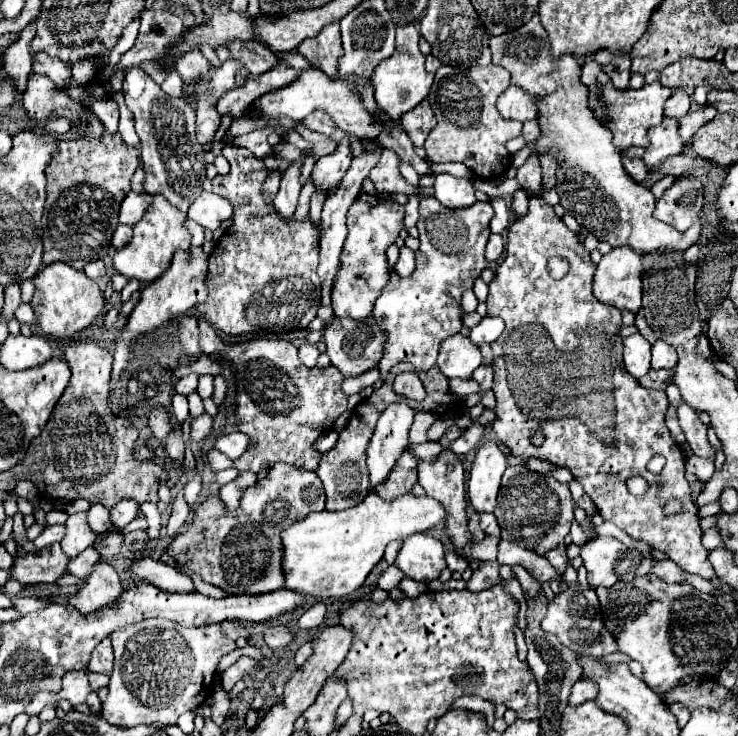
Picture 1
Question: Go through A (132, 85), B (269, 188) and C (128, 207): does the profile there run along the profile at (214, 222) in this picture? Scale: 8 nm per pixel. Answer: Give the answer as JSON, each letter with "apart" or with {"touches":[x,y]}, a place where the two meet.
{"A":{"touches":[193,201]},"B":"apart","C":"apart"}

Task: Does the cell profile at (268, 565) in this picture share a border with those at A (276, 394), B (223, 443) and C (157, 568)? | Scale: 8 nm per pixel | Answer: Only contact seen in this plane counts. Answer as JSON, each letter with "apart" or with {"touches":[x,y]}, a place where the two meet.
{"A":{"touches":[292,465]},"B":"apart","C":{"touches":[180,570]}}

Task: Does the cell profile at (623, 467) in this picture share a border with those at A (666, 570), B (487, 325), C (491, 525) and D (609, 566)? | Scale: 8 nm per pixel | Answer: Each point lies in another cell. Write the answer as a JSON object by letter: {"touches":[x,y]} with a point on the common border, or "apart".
{"A":{"touches":[677,564]},"B":{"touches":[503,326]},"C":"apart","D":{"touches":[649,544]}}

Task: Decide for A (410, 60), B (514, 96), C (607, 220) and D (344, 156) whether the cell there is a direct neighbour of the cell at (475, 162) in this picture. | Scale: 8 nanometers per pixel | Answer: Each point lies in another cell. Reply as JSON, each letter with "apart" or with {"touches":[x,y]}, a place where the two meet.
{"A":{"touches":[431,85]},"B":{"touches":[499,111]},"C":{"touches":[504,69]},"D":"apart"}

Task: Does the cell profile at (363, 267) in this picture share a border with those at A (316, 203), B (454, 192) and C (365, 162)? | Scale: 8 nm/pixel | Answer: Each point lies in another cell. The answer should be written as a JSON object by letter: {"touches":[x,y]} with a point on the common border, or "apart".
{"A":"apart","B":"apart","C":{"touches":[341,251]}}

